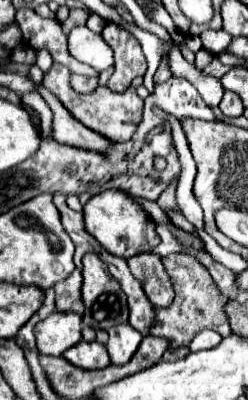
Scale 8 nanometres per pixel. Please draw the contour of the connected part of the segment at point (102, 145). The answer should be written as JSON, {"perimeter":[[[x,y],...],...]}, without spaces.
{"perimeter":[[[42,84],[38,88],[40,88],[42,98],[50,106],[50,110],[54,112],[52,138],[56,142],[62,142],[66,146],[74,146],[74,148],[80,148],[80,150],[92,150],[92,152],[98,152],[98,154],[108,154],[108,150],[112,146],[112,142],[108,138],[86,128],[72,114],[68,114],[68,110],[64,110],[64,106],[60,106],[60,100],[54,94],[48,94],[48,90],[44,90]]]}

